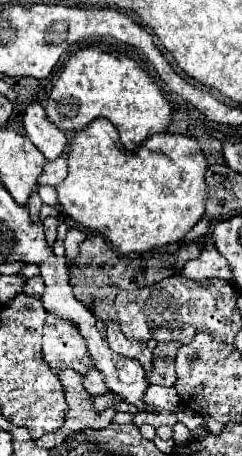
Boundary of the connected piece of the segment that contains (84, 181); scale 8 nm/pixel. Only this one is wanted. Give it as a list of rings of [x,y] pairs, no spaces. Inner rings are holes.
[[[98,117],[72,137],[66,159],[68,175],[56,187],[58,203],[68,217],[100,233],[122,255],[178,243],[204,215],[206,157],[194,137],[160,133],[136,151],[124,151],[116,127]],[[162,149],[172,149],[172,159]]]

